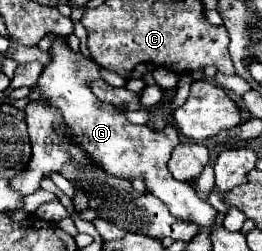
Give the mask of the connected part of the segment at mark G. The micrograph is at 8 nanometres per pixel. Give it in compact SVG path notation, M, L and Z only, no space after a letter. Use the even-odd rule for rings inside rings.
M63 39L53 41L51 63L41 71L37 89L31 91L33 99L47 99L47 103L55 109L61 109L69 131L73 133L73 141L89 153L89 157L103 167L105 173L117 177L137 177L143 175L147 189L161 197L161 201L169 207L169 211L185 221L193 221L199 227L213 225L217 211L201 201L195 195L195 189L189 183L181 183L173 179L167 169L167 161L171 151L179 145L179 133L175 125L167 125L161 131L153 131L147 125L131 125L123 113L119 113L111 103L101 103L87 87L87 81L99 79L99 65L93 65L83 53L73 53Z

